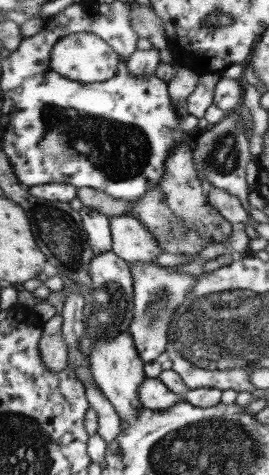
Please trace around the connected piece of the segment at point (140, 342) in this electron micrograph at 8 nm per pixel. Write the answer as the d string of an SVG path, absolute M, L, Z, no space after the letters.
M223 254L212 260L203 259L198 266L193 266L189 273L180 273L176 267L168 269L158 267L154 262L138 261L138 263L131 264L135 298L129 333L136 343L136 348L144 363L159 360L164 355L168 345L168 333L170 333L168 329L170 329L174 311L183 305L184 300L191 293L191 289L199 283L202 275L228 266L235 257L233 254Z

